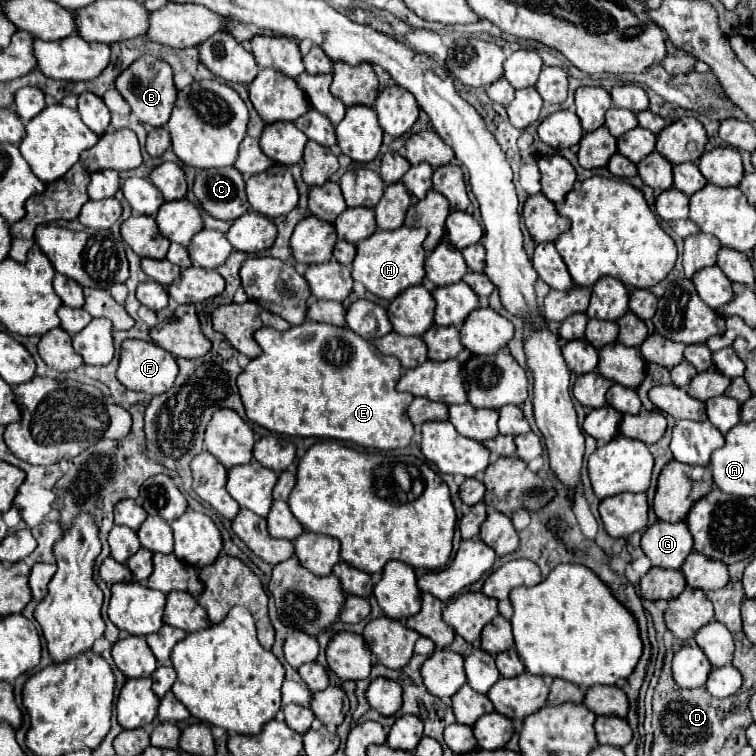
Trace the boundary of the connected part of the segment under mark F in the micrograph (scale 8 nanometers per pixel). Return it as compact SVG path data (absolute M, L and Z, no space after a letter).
M127 339L121 345L117 379L131 391L161 395L171 389L177 377L175 357L165 349L139 339Z

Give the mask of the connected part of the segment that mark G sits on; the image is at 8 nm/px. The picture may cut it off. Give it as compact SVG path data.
M657 521L641 537L641 549L655 567L679 569L693 551L693 537L687 523Z

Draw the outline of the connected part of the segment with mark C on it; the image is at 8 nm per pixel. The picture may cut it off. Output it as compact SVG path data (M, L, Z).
M235 167L199 171L193 183L193 193L201 207L215 219L235 221L249 211L245 181Z

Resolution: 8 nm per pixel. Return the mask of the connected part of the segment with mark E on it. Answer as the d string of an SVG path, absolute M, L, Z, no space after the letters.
M313 321L289 327L287 331L261 327L255 331L255 341L263 353L251 359L237 377L245 413L253 423L281 435L325 437L379 451L407 447L411 443L413 425L407 417L407 407L413 401L413 395L399 393L395 389L401 377L401 363L397 357L377 353L371 341L365 341L349 327L335 327Z

